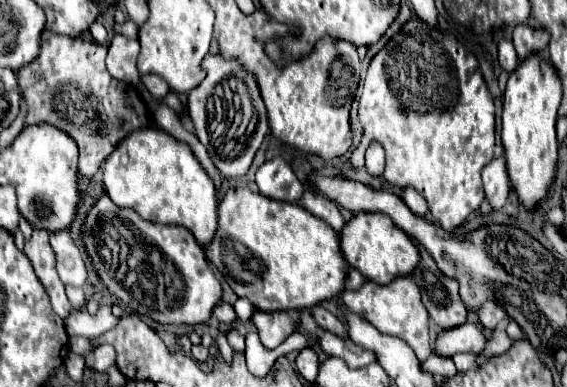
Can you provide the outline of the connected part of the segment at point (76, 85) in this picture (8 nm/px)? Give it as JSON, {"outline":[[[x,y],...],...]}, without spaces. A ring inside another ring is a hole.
{"outline":[[[43,31],[41,37],[41,53],[39,57],[25,65],[19,71],[19,87],[29,103],[29,113],[25,125],[41,125],[49,123],[65,131],[79,147],[79,173],[85,177],[93,177],[105,159],[113,153],[117,143],[135,129],[153,125],[153,115],[149,113],[147,103],[135,85],[127,85],[109,75],[105,67],[107,45],[99,45],[89,37],[67,37],[55,31]],[[67,85],[67,97],[73,99],[75,93],[81,95],[81,103],[67,101],[65,113],[55,111],[55,93]],[[123,85],[125,85],[125,99],[123,99]],[[133,95],[133,99],[131,99]],[[69,115],[69,121],[63,119]]]}

